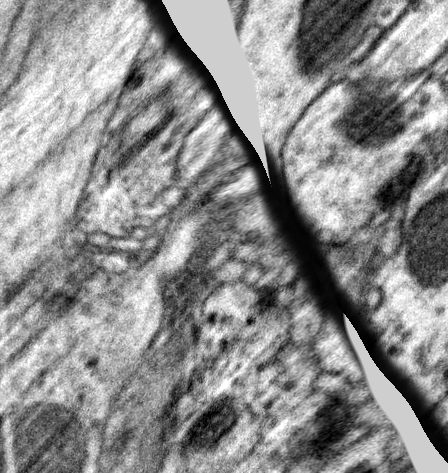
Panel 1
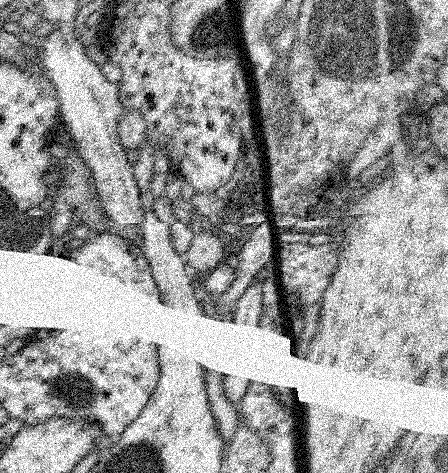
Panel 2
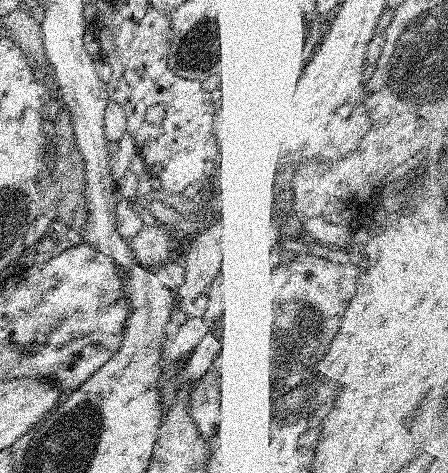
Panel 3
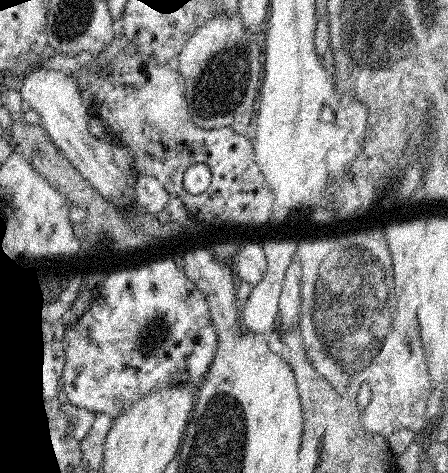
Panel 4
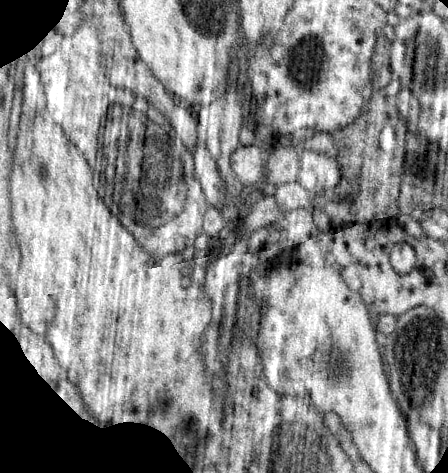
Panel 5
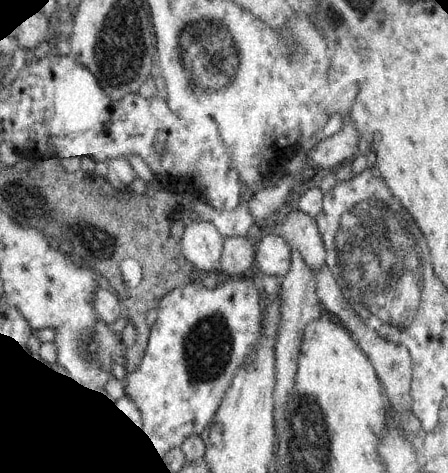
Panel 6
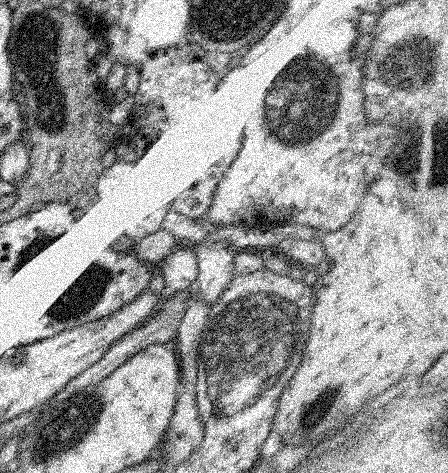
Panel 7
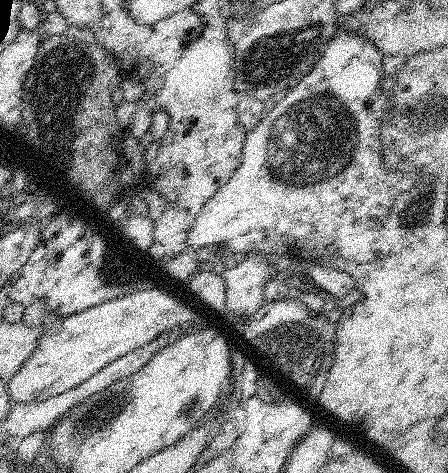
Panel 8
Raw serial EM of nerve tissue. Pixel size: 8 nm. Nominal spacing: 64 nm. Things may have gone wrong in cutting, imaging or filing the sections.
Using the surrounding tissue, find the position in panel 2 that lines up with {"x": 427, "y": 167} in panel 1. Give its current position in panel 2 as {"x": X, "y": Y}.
{"x": 13, "y": 350}

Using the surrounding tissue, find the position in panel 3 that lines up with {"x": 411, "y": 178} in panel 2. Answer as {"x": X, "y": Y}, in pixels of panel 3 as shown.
{"x": 447, "y": 224}

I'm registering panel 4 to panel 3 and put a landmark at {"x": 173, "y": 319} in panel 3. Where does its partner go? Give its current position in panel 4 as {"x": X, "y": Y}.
{"x": 241, "y": 295}

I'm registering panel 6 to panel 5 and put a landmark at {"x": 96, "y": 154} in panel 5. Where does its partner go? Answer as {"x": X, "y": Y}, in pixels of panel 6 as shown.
{"x": 424, "y": 277}

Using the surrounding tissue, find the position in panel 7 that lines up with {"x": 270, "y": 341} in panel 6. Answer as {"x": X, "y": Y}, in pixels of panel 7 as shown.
{"x": 118, "y": 330}

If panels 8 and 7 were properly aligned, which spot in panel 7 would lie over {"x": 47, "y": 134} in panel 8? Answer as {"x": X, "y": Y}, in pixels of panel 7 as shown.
{"x": 35, "y": 90}

